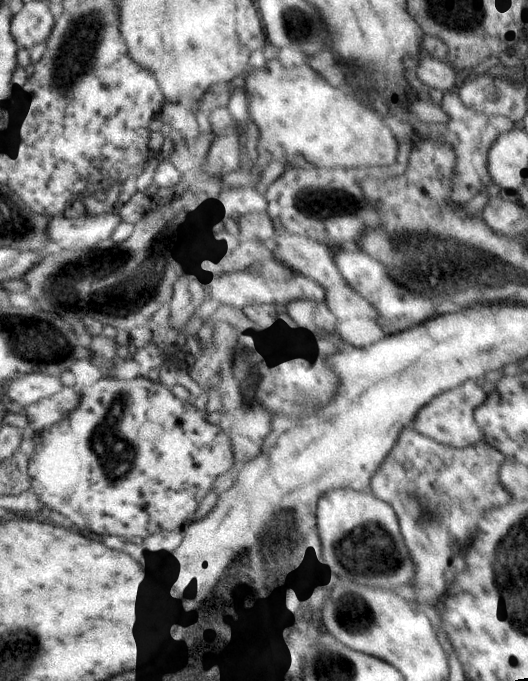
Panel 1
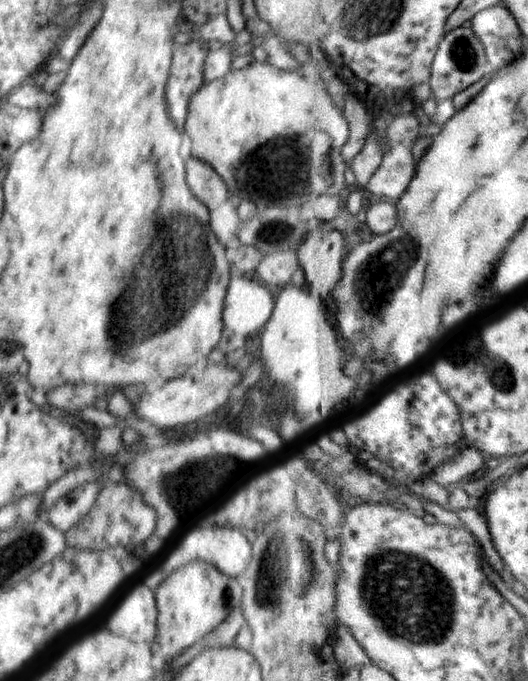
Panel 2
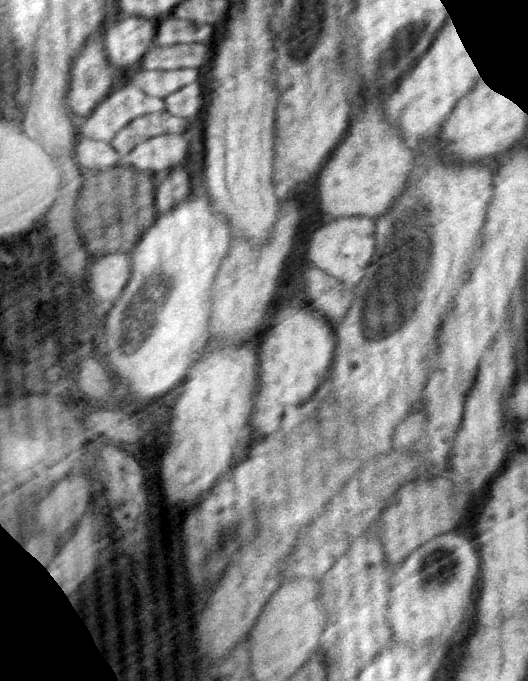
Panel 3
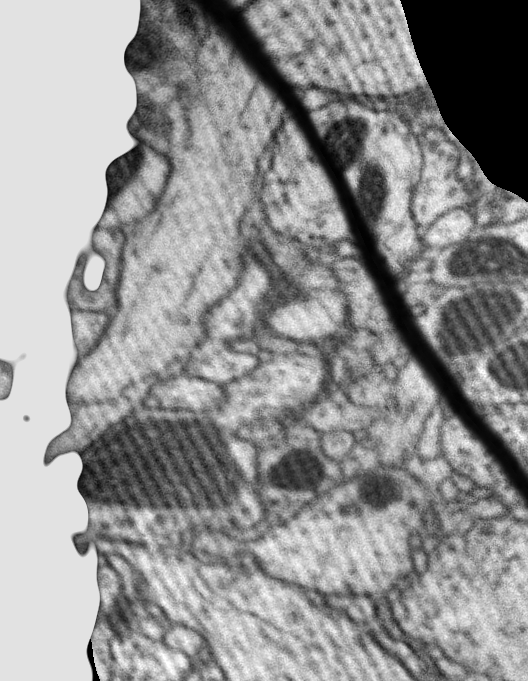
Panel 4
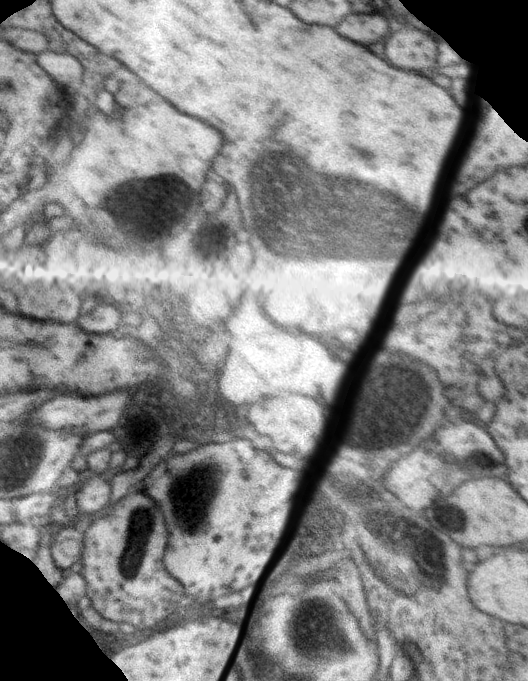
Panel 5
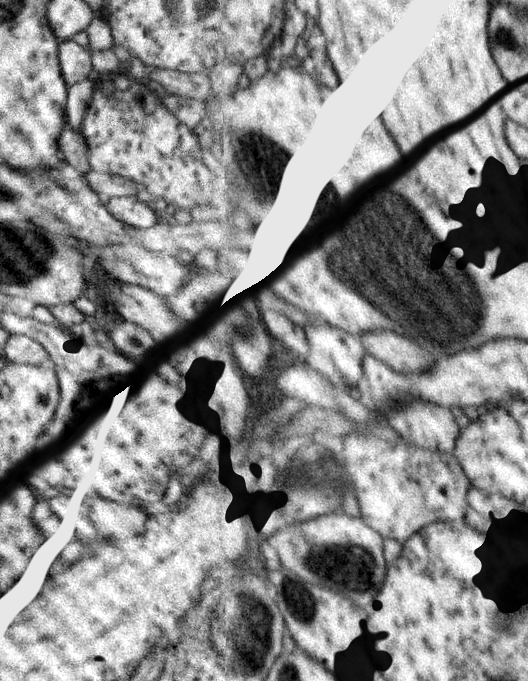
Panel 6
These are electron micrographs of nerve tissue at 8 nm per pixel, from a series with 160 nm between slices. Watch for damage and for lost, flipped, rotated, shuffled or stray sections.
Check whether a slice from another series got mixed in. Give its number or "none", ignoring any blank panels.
3

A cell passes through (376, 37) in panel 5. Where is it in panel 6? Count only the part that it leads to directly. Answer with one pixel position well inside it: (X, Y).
(521, 140)

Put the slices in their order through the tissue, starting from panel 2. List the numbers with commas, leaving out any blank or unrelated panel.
2, 5, 6, 4, 1

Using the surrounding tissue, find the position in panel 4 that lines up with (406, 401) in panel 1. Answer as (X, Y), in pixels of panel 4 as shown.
(121, 330)

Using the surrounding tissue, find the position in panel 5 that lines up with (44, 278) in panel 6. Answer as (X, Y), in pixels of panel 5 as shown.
(71, 436)

